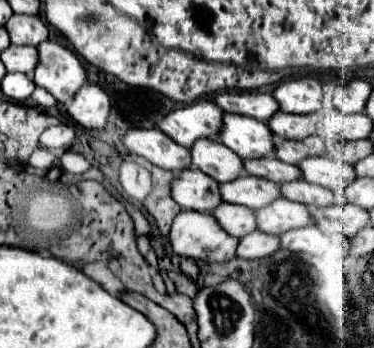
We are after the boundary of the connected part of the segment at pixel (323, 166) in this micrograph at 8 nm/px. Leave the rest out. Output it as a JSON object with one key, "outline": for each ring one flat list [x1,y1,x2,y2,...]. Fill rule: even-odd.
{"outline":[[306,157,298,163,298,169,302,171,302,179,320,187,328,189,344,189,350,185,352,179,356,179,354,169,346,161,332,161,328,157]]}

